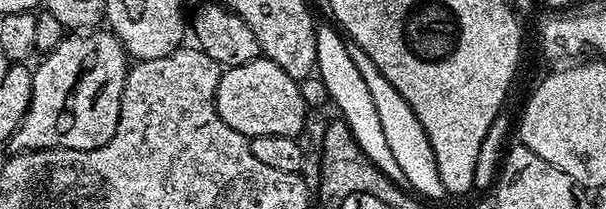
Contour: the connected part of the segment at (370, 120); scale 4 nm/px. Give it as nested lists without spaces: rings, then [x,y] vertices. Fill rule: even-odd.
[[[319,25],[316,29],[316,66],[317,75],[326,84],[327,92],[333,107],[340,110],[341,119],[347,123],[353,138],[363,150],[365,156],[388,177],[394,184],[402,189],[409,189],[406,174],[399,169],[390,146],[387,145],[386,134],[383,133],[382,122],[374,107],[374,98],[363,81],[362,74],[355,66],[354,60],[350,58],[348,44],[343,35],[333,26]],[[331,26],[331,27],[330,27]]]

